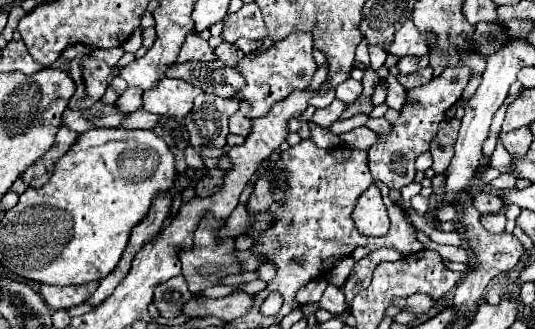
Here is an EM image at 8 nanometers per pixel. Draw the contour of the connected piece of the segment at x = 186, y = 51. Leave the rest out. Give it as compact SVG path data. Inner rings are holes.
M188 34L182 44L176 64L188 62L188 60L206 60L206 58L210 58L210 60L216 58L214 48L210 48L210 44L206 40L202 40L198 34Z

